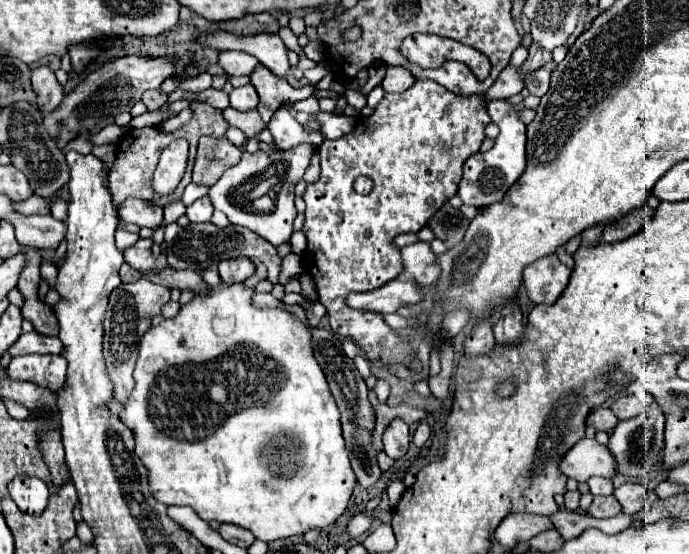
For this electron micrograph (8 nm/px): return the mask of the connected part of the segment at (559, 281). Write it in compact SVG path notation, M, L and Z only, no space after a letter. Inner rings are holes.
M548 255L524 269L524 287L528 291L528 297L534 305L544 303L552 305L562 295L562 291L568 285L570 269L560 263L558 255Z

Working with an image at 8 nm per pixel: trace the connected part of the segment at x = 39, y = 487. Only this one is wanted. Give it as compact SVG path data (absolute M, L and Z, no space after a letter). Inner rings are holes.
M16 475L8 483L8 491L12 501L20 507L20 511L28 515L42 515L50 497L46 483L38 477L28 475Z

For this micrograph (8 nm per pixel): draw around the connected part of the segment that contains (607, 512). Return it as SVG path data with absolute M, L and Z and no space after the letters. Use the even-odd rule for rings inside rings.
M612 495L610 497L594 497L594 501L592 501L590 509L588 509L588 513L592 517L614 517L620 511L622 511L622 507L620 507L618 499L612 497Z

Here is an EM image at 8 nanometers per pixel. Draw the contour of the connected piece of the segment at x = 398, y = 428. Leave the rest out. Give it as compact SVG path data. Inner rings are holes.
M398 417L394 419L384 435L382 435L382 441L384 441L384 453L392 459L400 459L406 455L408 451L408 445L410 445L410 429L408 425Z

